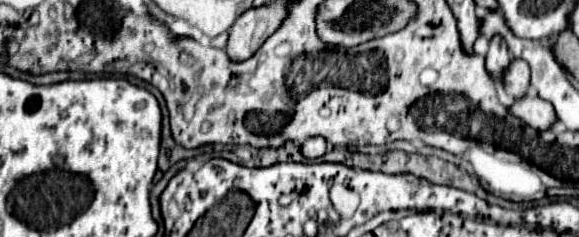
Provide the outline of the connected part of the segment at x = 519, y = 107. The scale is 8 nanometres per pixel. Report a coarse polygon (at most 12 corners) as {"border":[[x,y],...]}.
{"border":[[524,95],[508,107],[526,125],[550,129],[554,107],[538,95]]}

